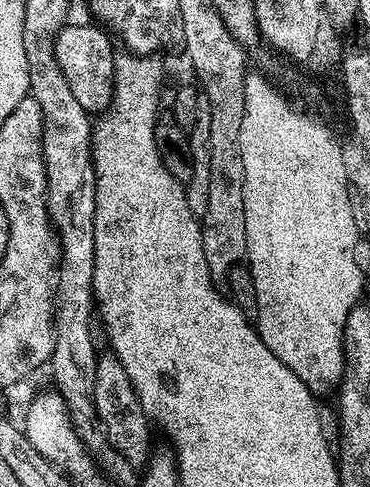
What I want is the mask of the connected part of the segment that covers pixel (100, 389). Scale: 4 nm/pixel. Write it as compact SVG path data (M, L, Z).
M111 350L98 355L95 366L95 410L99 410L99 418L107 430L107 438L134 466L141 466L151 455L149 448L149 428L151 421L146 416L139 398L135 394L135 386L131 386L131 378L127 378L127 370L123 370L123 362Z

